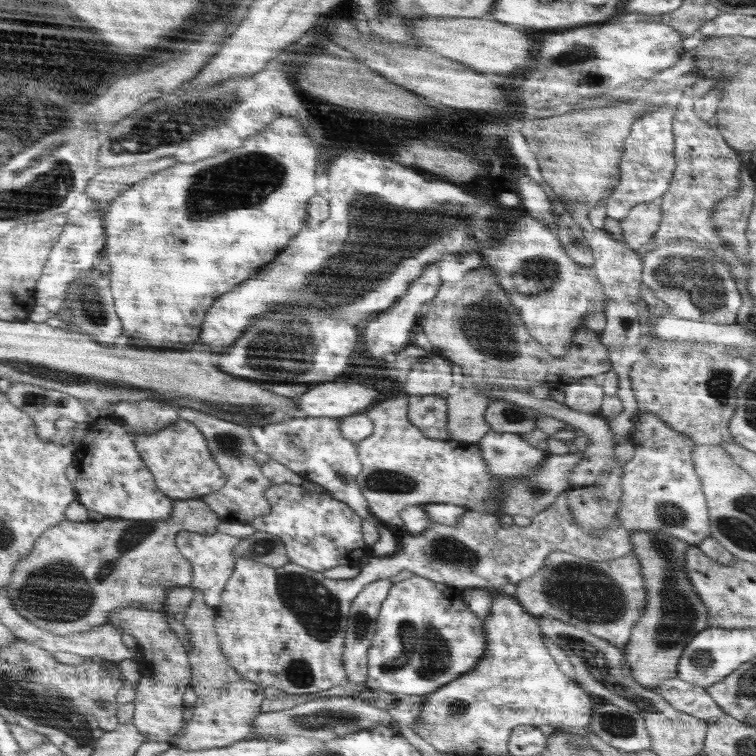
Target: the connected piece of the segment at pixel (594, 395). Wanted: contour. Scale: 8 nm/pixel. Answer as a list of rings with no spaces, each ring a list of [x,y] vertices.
[[[584,377],[559,384],[565,394],[566,407],[597,414],[604,398],[603,388],[593,377]]]

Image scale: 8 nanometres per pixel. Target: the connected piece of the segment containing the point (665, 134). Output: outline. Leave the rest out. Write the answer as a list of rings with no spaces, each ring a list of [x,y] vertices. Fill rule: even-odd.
[[[660,104],[660,108],[650,110],[632,124],[630,136],[624,140],[624,154],[617,166],[620,179],[607,198],[606,214],[609,218],[622,221],[633,206],[650,204],[668,190],[668,184],[676,168],[673,153],[675,145],[673,118],[674,108],[670,104]]]

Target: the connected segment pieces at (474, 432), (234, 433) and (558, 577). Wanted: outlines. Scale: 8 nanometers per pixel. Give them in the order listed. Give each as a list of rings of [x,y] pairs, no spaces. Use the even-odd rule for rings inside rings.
[[[463,385],[460,392],[447,398],[447,431],[455,441],[477,443],[491,430],[484,420],[488,398]]]
[[[179,407],[179,418],[196,425],[206,439],[213,461],[226,475],[226,485],[221,491],[200,497],[223,522],[240,521],[249,523],[253,518],[264,516],[271,511],[271,504],[264,496],[273,483],[261,471],[261,464],[254,460],[254,455],[259,452],[256,443],[250,436],[248,427],[222,420],[217,416],[209,415],[191,408]]]
[[[551,552],[544,568],[516,584],[514,597],[533,616],[551,616],[622,648],[630,640],[632,627],[644,610],[646,591],[639,560],[631,552],[620,560],[602,563]]]

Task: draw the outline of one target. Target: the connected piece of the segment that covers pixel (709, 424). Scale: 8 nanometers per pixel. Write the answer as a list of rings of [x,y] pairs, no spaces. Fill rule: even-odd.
[[[651,329],[642,332],[641,345],[646,350],[643,360],[635,362],[630,369],[631,387],[637,402],[639,412],[651,412],[670,428],[680,434],[689,436],[695,444],[715,445],[733,442],[733,436],[729,431],[729,422],[733,417],[736,402],[736,391],[750,372],[750,362],[736,358],[738,354],[724,354],[718,350],[716,344],[692,344],[684,342],[678,346],[678,342],[662,341],[656,338]]]

